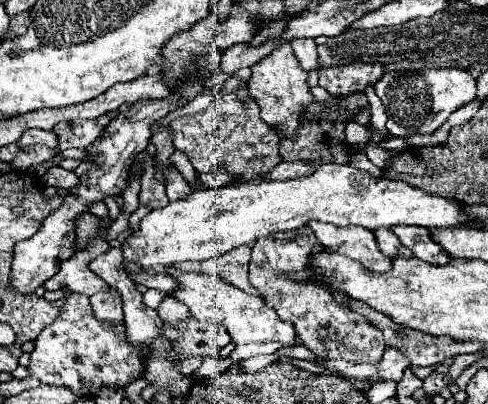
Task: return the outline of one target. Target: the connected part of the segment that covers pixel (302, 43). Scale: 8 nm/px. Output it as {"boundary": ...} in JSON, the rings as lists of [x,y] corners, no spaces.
{"boundary":[[[293,39],[291,47],[305,71],[319,69],[317,65],[317,43],[313,39]]]}

